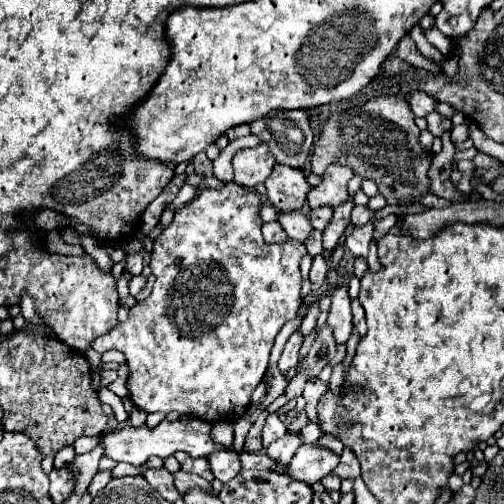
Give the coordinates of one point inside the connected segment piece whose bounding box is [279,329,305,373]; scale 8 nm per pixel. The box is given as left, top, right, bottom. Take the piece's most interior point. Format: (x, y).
(290, 356)

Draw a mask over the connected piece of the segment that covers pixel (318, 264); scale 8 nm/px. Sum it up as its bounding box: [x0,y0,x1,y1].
[311,255,327,291]

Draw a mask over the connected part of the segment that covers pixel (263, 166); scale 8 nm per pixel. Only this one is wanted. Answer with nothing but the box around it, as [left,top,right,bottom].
[233,145,275,187]

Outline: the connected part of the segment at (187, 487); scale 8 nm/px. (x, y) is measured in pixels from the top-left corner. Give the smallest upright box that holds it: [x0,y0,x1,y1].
[175,471,213,495]

